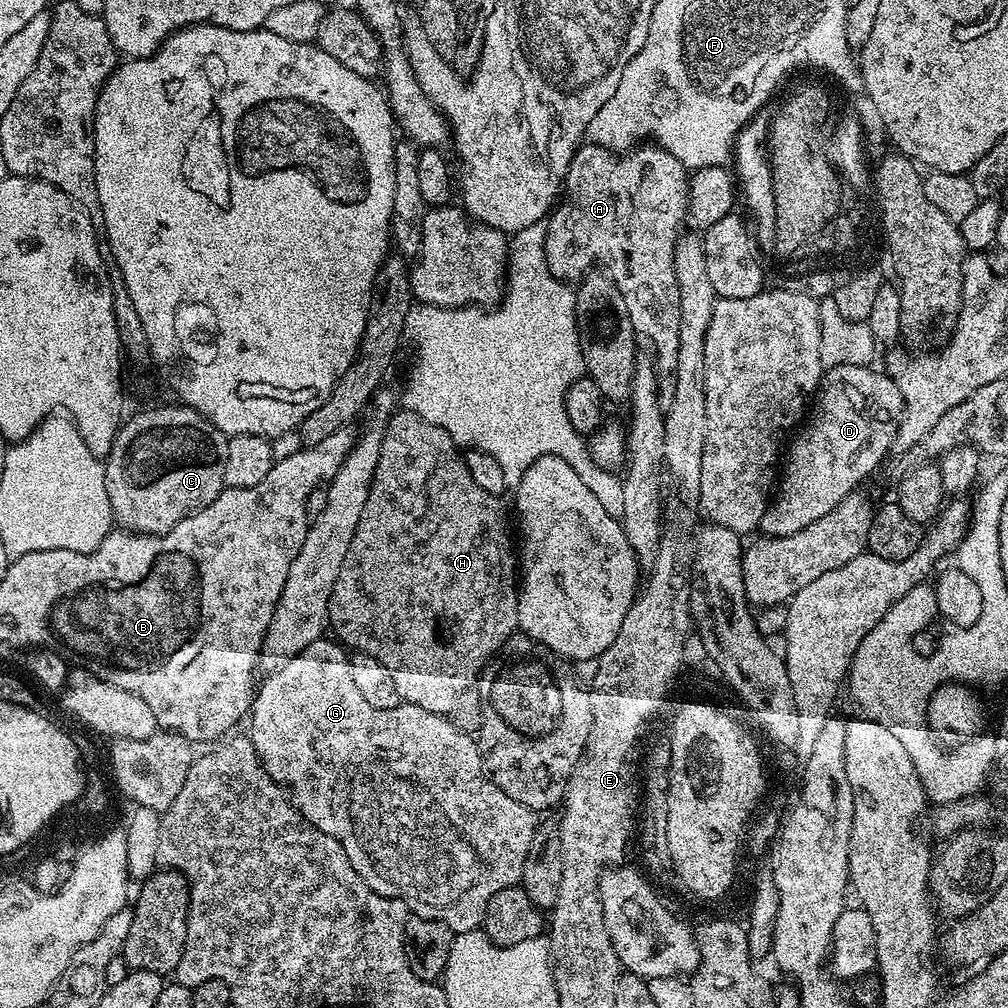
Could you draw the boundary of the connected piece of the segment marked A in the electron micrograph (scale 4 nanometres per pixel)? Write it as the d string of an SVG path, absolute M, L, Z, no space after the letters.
M591 142L581 143L580 147L576 149L576 153L572 155L568 173L564 175L562 199L555 205L554 211L546 220L548 233L544 236L542 247L544 250L544 261L548 264L550 274L561 282L572 282L568 280L576 282L595 265L592 264L595 260L605 260L608 263L608 268L606 267L607 275L611 277L612 283L616 285L617 291L620 292L624 299L624 304L632 304L632 312L636 312L636 316L640 316L640 312L652 312L652 324L660 324L660 316L664 316L664 324L668 324L668 316L676 316L676 303L680 301L678 298L678 282L674 274L674 250L676 249L677 240L682 235L680 227L685 227L686 224L689 175L689 169L684 167L684 163L681 160L674 158L674 154L670 154L655 142L644 142L627 152L619 154Z

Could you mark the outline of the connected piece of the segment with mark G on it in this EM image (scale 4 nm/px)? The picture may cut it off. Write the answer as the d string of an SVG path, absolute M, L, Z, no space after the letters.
M321 638L310 642L306 650L287 657L279 665L277 672L263 677L257 687L250 709L252 732L250 739L254 750L258 754L261 766L270 774L275 784L285 789L292 801L292 805L309 820L314 827L322 830L334 842L346 850L346 858L350 858L350 866L358 870L358 874L378 894L395 896L397 900L406 902L409 913L422 918L444 920L450 926L453 934L475 932L484 923L486 906L490 906L490 898L498 894L498 890L515 888L522 878L522 870L526 866L528 857L533 855L536 840L537 813L531 808L522 806L522 802L514 802L488 777L484 768L484 757L479 743L469 733L458 730L447 715L422 710L422 706L401 703L390 710L378 710L370 706L366 698L362 698L358 686L354 686L354 672L349 657L344 656L345 649L335 639Z

